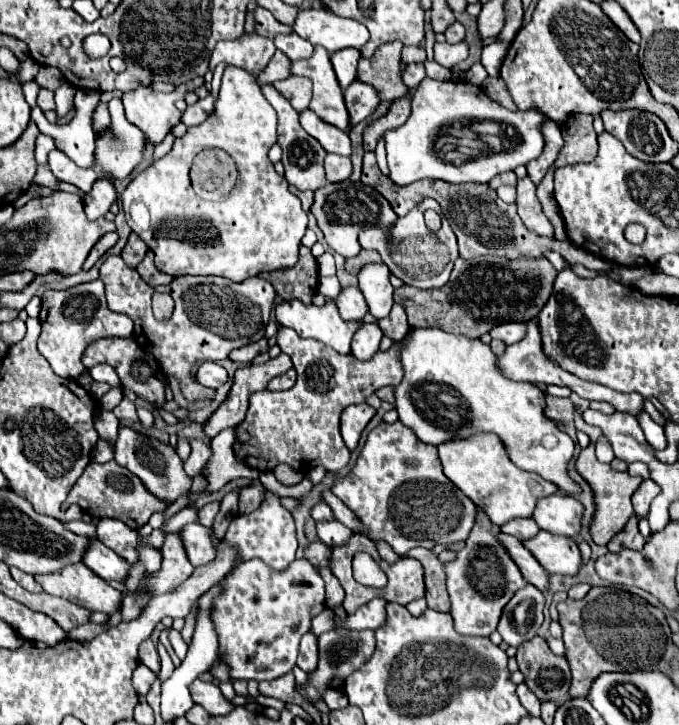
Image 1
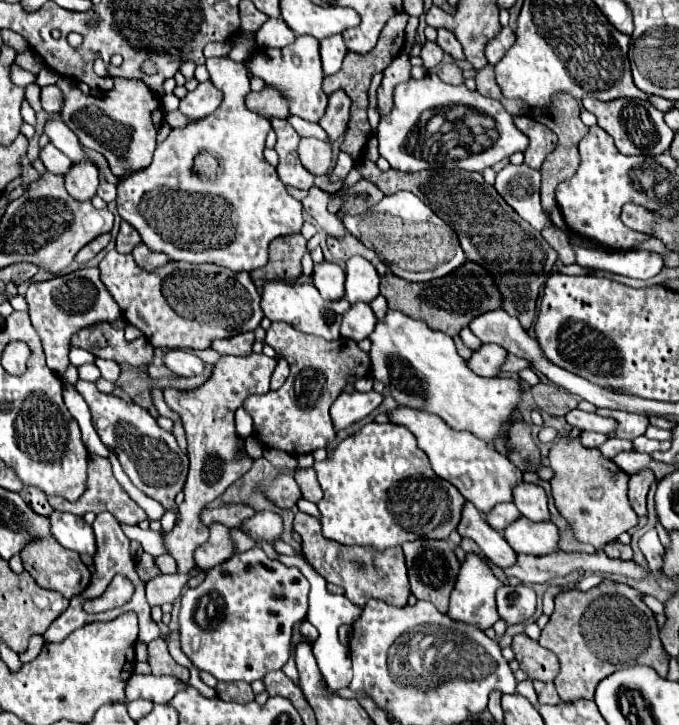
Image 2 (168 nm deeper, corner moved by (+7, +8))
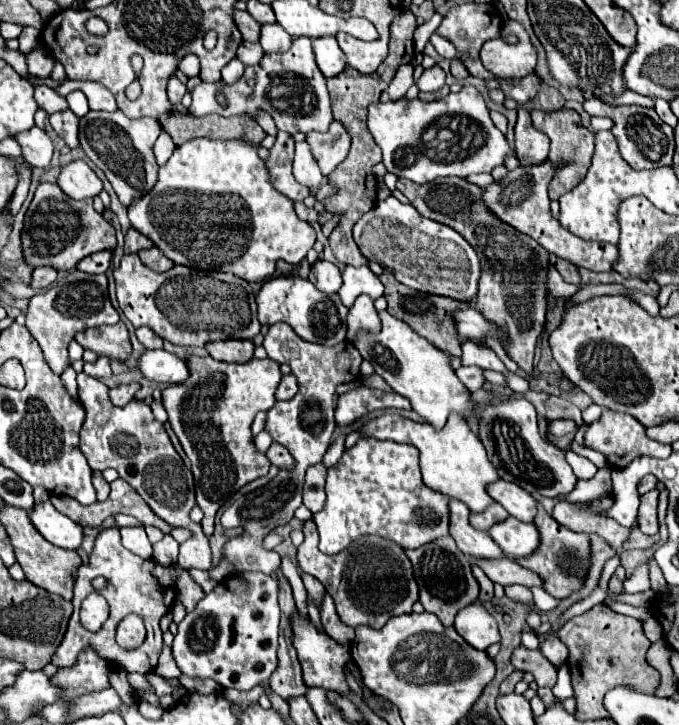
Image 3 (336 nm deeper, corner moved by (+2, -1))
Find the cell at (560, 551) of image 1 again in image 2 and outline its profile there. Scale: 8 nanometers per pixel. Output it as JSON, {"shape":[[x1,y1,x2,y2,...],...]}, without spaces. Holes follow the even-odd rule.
{"shape":[[518,517,502,531,502,535,516,553,546,555,558,549,558,529,550,521,534,523,526,517]]}

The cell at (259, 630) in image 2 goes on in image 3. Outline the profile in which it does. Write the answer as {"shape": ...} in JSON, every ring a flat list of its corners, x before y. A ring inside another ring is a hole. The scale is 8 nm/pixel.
{"shape":[[237,572,231,574,229,578,225,578,223,582,219,582,209,594,205,594,203,600,199,600,199,604,195,606,195,610,191,610,179,624,179,632,175,634,173,640,173,656,177,666,181,668,181,672,185,676,195,676,195,678,211,678,215,682,219,682,223,688,235,688,241,692,247,692,255,686,267,686,271,674,277,670,277,628,279,628,279,604,277,604,277,596,279,596,279,580,273,576,267,576,263,572]]}

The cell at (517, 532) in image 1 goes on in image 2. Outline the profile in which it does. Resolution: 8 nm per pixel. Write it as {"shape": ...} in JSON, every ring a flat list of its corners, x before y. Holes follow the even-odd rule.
{"shape":[[498,503,492,511,484,515,486,523,490,523,490,527,494,527,496,531,502,531,508,523,516,521,518,517,520,517,520,511,514,507,514,503]]}

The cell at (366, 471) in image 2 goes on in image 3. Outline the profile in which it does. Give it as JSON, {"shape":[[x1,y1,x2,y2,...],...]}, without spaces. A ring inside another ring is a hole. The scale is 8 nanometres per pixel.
{"shape":[[359,438,355,446,343,452,337,466,327,470,325,492,327,492,325,508,313,516,321,536,319,550,323,554,339,554,351,542,363,536,381,536,399,544,405,550,413,550,441,536,449,536,451,498,423,484,419,470,419,450,411,444,399,444,393,440,377,440,377,438]]}

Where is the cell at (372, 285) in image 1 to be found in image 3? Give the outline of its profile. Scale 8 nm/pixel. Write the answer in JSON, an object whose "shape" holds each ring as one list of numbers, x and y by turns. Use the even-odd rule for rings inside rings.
{"shape":[[347,266,343,272,343,286,339,290,339,296,343,304,351,308,359,294,367,294,377,300,379,296,383,296,383,284,369,270,369,266]]}

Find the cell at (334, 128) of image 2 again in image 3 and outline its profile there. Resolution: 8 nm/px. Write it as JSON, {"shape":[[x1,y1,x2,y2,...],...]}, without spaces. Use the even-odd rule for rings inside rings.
{"shape":[[335,120,325,134,307,134,307,142,311,144,311,152,317,158,321,172,327,176,339,162,345,160,351,146,351,136,347,128]]}

